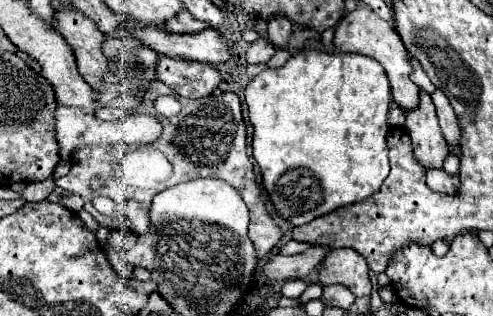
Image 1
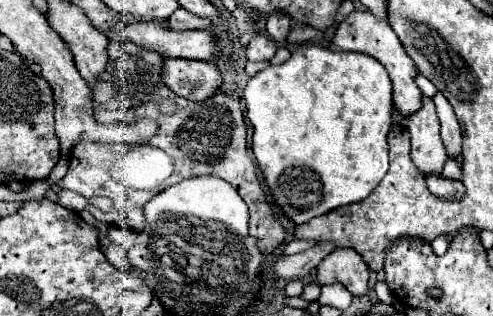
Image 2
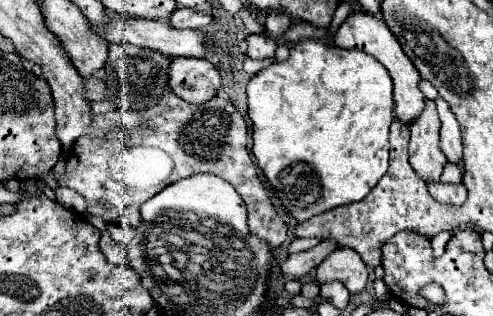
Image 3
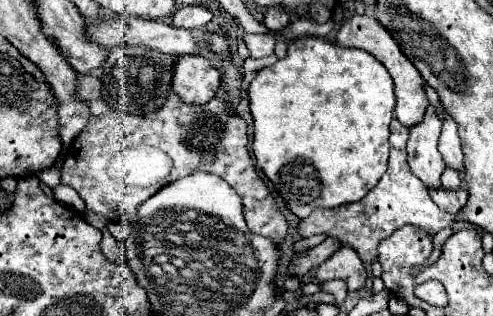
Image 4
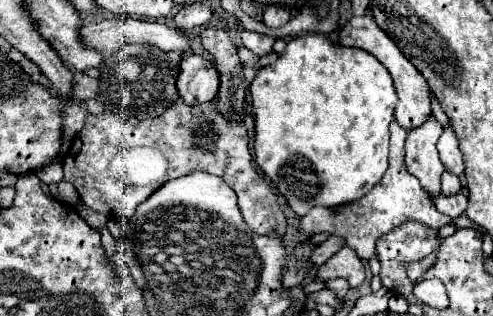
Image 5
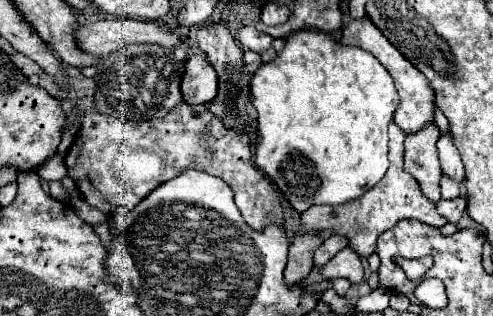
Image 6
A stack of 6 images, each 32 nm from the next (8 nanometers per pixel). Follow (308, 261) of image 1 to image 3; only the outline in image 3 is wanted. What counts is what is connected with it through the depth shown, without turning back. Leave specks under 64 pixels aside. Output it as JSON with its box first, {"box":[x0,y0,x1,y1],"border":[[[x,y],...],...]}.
{"box":[282,240,338,280],"border":[[[322,240],[318,246],[306,250],[306,252],[292,254],[282,264],[282,272],[284,272],[284,276],[288,280],[298,280],[298,278],[306,276],[312,268],[316,268],[322,260],[326,260],[336,248],[338,248],[338,242],[336,240]]]}

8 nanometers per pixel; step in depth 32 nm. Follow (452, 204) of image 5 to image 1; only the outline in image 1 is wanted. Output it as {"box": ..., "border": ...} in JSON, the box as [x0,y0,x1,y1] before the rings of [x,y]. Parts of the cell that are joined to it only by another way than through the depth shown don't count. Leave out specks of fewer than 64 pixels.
{"box":[426,170,460,194],"border":[[[432,170],[432,172],[428,172],[426,184],[428,184],[430,190],[434,190],[438,194],[456,194],[458,188],[460,188],[458,176],[446,174],[444,170]]]}

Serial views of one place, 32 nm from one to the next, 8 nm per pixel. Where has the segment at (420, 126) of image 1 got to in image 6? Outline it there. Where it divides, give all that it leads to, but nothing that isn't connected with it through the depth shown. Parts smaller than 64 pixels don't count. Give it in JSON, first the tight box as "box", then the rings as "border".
{"box":[404,124,440,204],"border":[[[426,124],[420,132],[408,134],[404,140],[404,170],[416,178],[420,190],[432,204],[438,204],[440,200],[440,162],[436,156],[438,136],[438,126]]]}

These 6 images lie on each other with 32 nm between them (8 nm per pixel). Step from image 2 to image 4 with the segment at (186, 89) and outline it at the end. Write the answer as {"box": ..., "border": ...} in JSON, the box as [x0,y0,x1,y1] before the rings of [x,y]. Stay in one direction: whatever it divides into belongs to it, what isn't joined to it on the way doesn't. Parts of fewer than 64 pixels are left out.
{"box":[174,56,220,104],"border":[[[180,56],[174,68],[174,92],[186,104],[204,104],[216,96],[220,72],[202,56]]]}

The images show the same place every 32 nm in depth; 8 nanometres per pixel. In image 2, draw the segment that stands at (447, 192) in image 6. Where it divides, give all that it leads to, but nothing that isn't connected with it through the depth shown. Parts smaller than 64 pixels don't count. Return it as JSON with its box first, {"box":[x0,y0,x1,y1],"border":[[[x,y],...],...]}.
{"box":[442,160,462,180],"border":[[[448,160],[448,162],[444,164],[442,178],[446,178],[446,180],[460,180],[460,176],[462,176],[462,170],[460,170],[458,160]]]}

